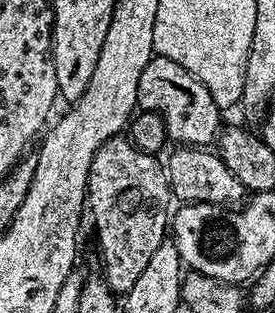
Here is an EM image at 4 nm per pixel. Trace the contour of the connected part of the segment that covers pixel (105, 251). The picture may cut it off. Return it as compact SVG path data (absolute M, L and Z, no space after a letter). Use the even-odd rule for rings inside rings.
M120 134L101 145L89 166L86 207L89 209L89 220L91 216L95 223L95 236L99 239L99 256L103 259L101 275L107 279L107 285L116 294L126 294L133 290L133 282L137 282L149 258L153 258L157 246L163 244L169 232L167 203L172 203L173 197L168 189L164 165L157 161L159 160L154 155L142 152L126 135Z

